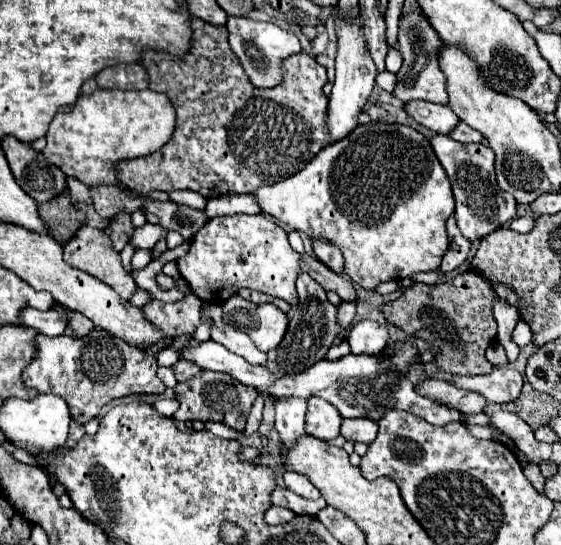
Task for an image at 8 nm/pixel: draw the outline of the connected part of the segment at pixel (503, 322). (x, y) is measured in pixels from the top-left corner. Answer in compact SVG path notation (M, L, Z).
M496 298L494 302L494 318L498 322L498 342L506 348L506 356L508 356L508 362L514 362L518 358L518 352L520 348L514 346L512 338L510 338L510 332L514 330L516 322L520 320L518 318L518 310L506 302L502 302L500 298Z

